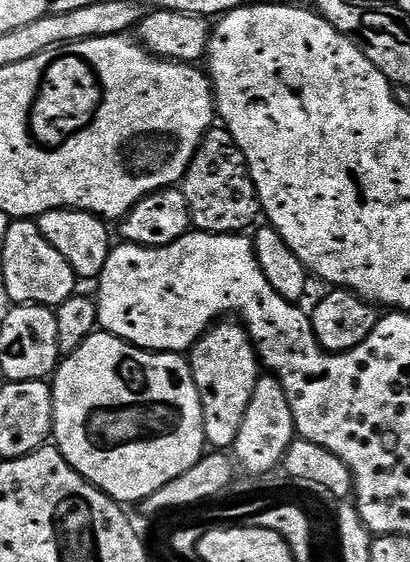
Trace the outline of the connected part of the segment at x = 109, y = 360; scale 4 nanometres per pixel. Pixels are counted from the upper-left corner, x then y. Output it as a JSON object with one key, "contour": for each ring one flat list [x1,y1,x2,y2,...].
{"contour":[[97,332,89,336,82,348,61,361,50,385,54,400,52,438,56,449,86,481,118,503,143,503,158,488,194,468,206,453,202,400,187,357,139,350,113,334]]}

